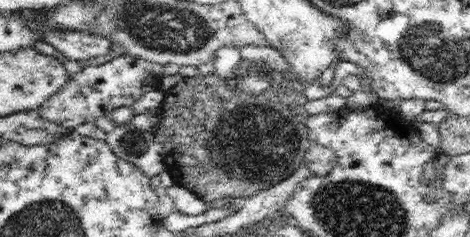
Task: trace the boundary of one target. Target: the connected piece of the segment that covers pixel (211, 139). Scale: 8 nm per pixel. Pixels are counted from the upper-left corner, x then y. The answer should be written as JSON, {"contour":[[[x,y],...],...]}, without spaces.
{"contour":[[[267,70],[275,76],[275,83],[269,91],[257,97],[237,91],[236,83],[231,83],[233,78],[222,76],[217,71],[209,75],[198,72],[193,77],[181,76],[174,87],[165,91],[162,104],[157,109],[159,125],[154,133],[155,140],[164,145],[166,169],[174,183],[191,189],[209,203],[228,195],[255,196],[291,177],[306,161],[312,144],[307,127],[310,115],[305,110],[305,103],[308,101],[306,82],[288,70]]]}

